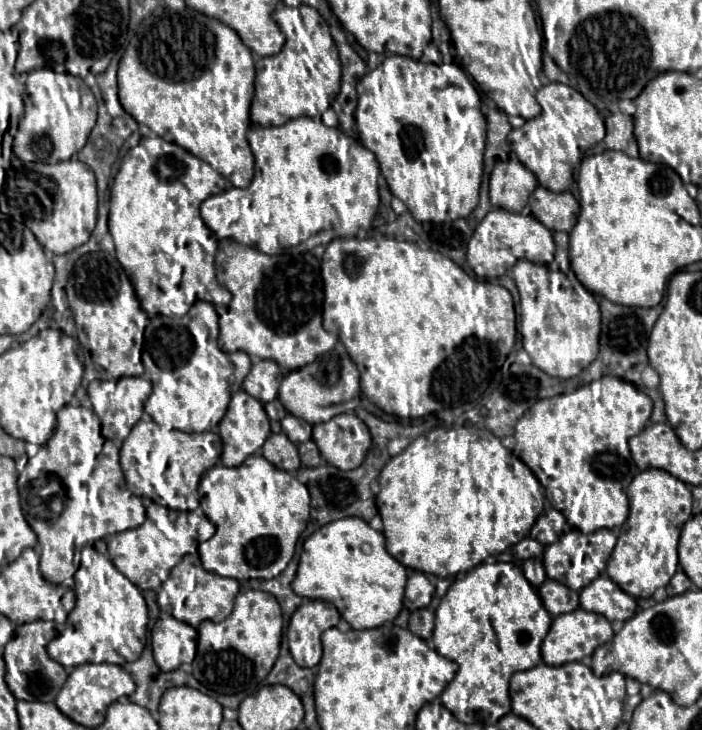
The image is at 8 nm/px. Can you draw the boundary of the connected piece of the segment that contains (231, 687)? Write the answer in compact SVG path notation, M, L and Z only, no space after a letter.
M255 589L239 593L235 597L233 613L225 621L221 623L203 621L199 625L193 677L207 689L213 689L215 693L255 695L261 681L269 675L279 655L281 631L283 631L281 607L271 593Z

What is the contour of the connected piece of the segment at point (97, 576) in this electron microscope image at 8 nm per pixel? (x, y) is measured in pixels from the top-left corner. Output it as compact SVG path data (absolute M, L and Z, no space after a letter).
M85 547L81 551L81 565L75 573L75 593L77 605L67 617L63 635L47 645L49 657L63 667L77 667L83 663L124 665L139 658L147 641L147 603L141 591L95 547Z

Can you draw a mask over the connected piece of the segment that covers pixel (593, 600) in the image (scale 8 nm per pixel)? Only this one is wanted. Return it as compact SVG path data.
M605 573L581 589L581 607L599 613L609 621L627 621L635 615L635 597L623 593Z

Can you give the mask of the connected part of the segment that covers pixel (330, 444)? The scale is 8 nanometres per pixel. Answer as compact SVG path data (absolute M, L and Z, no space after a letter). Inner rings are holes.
M341 413L327 423L313 425L313 441L329 465L349 471L363 463L371 433L355 413Z

